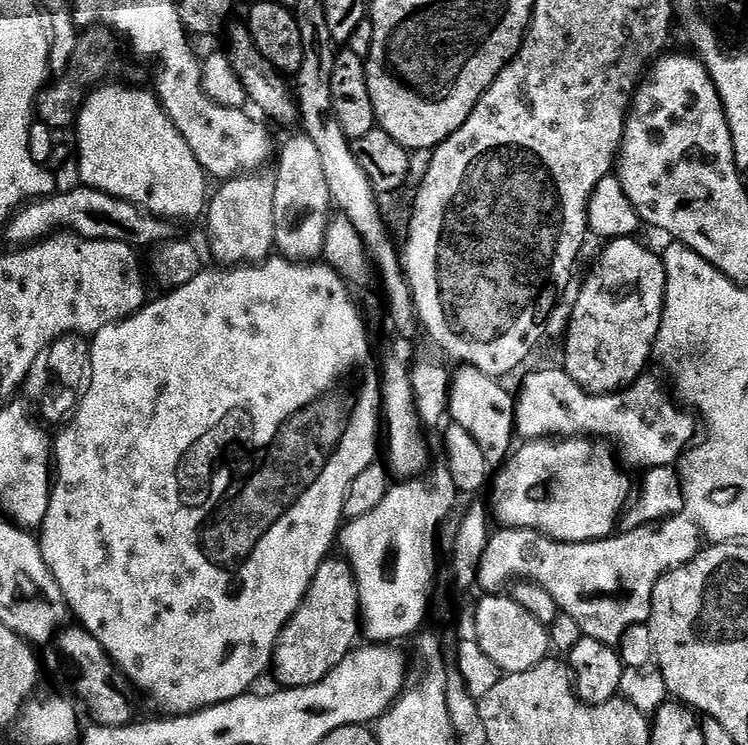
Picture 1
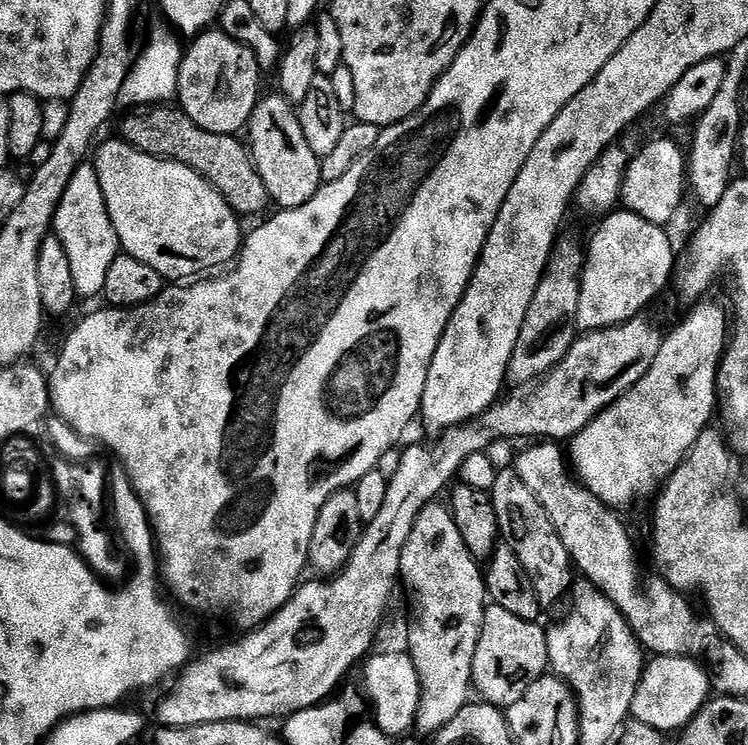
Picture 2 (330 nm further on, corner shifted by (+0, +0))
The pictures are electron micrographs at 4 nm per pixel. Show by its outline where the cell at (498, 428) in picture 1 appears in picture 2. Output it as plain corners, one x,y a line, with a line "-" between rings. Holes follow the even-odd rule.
501,467
497,471
490,495
503,543
512,548
517,555
530,582
533,583
533,590
536,591
542,608
550,610
563,596
565,599
571,593
574,583
574,565
568,556
566,546
562,546
562,538
558,538
554,522
551,521
548,511
544,509
534,490
526,486
526,482
515,467

